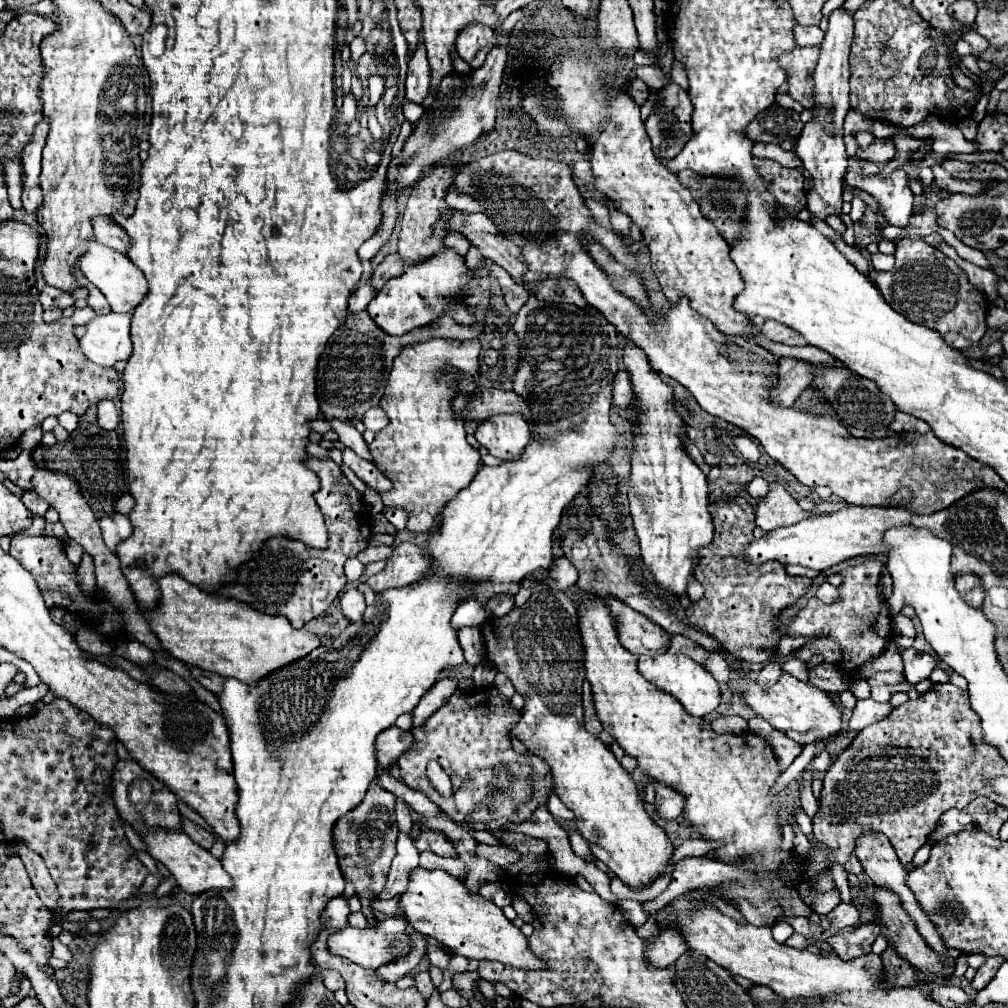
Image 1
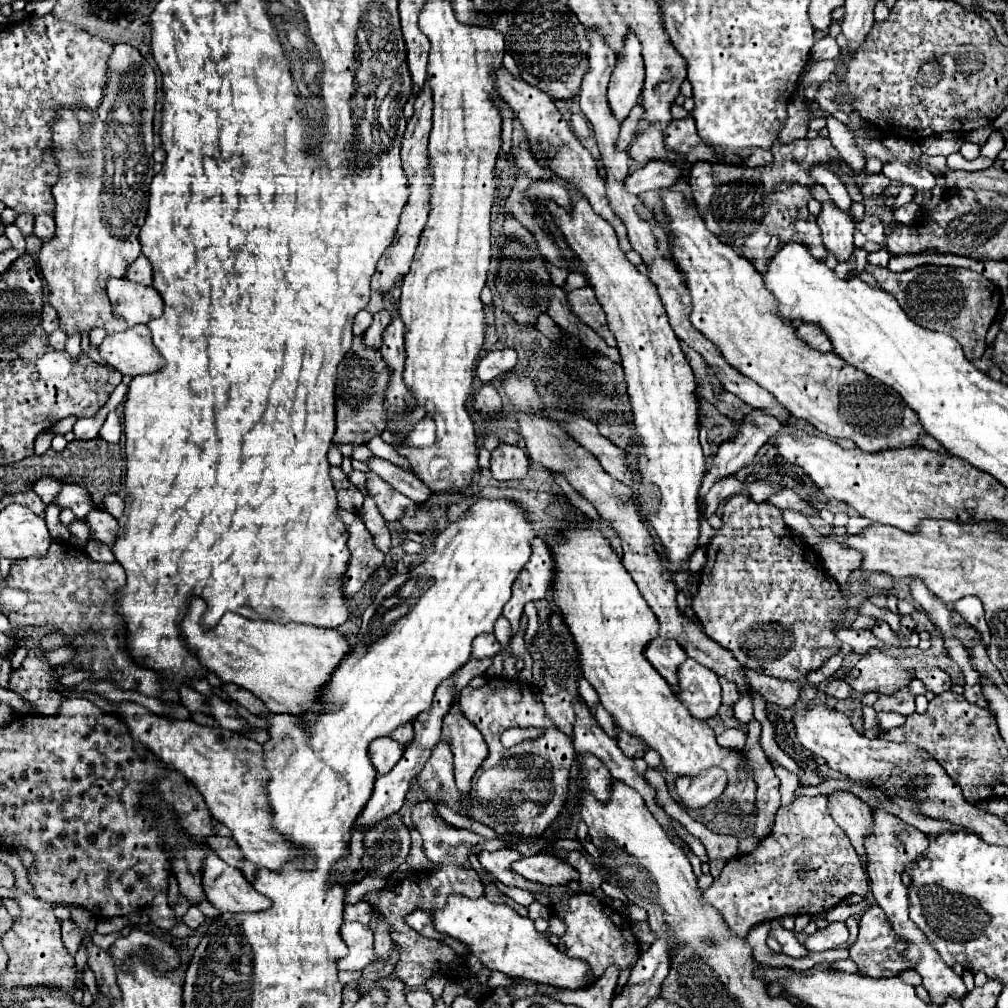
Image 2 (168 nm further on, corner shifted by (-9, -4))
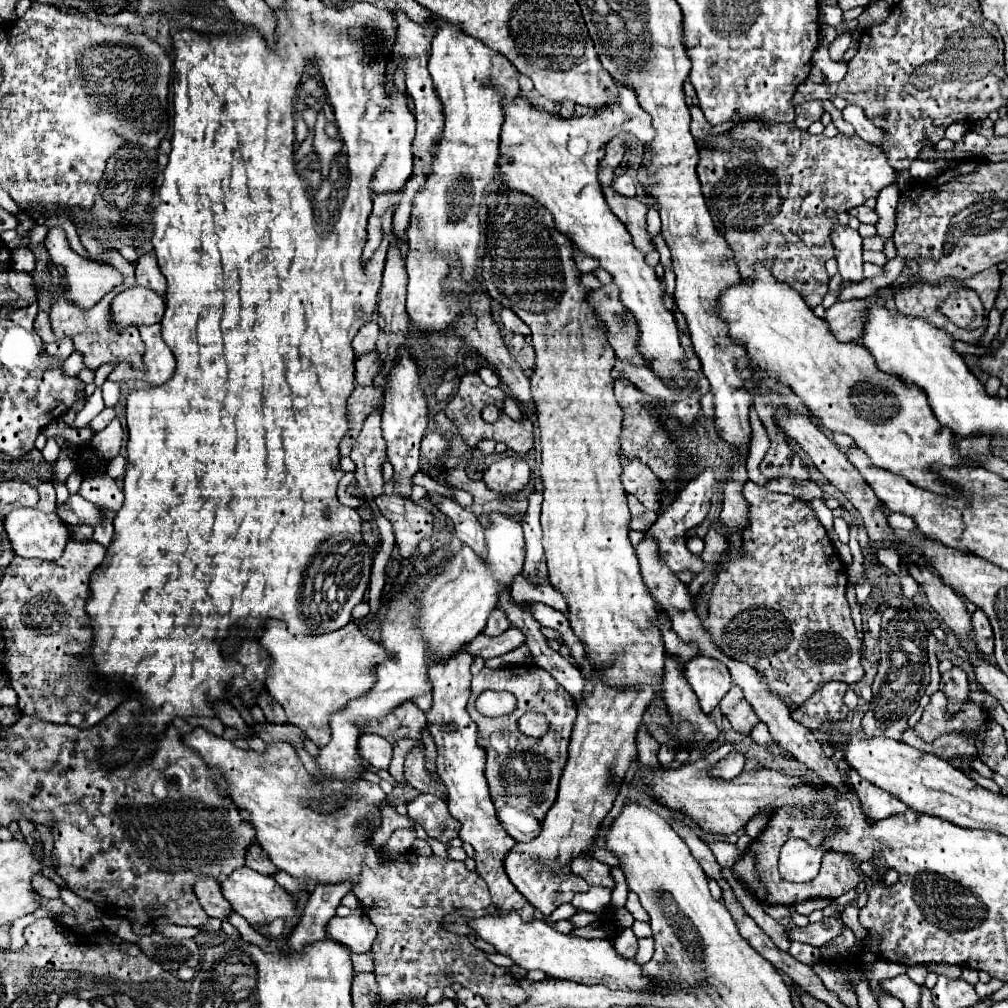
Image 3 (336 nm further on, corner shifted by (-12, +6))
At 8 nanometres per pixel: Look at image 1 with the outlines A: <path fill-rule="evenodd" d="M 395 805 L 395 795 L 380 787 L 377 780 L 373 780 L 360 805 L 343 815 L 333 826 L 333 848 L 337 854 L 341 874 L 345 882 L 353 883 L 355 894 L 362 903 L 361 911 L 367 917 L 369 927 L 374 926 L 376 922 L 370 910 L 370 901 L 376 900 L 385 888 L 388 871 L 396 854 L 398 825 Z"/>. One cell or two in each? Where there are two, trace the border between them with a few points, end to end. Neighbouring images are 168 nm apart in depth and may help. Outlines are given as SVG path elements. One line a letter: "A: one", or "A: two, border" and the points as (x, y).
A: one

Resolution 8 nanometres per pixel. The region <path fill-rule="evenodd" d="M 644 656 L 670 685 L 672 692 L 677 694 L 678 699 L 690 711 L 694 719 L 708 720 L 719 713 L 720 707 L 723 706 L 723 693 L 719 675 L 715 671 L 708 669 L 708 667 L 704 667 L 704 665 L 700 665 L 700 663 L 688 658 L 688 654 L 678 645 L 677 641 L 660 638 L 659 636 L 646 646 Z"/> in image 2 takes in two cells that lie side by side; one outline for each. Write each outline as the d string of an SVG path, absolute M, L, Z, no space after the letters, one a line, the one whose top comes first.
M668 638L653 639L652 643L646 646L644 656L652 663L654 669L662 676L677 694L678 680L677 669L688 659L688 654L678 645L677 641Z
M688 658L677 669L677 680L677 697L684 704L684 707L690 711L694 719L708 720L719 713L720 707L723 706L723 693L719 675L715 671L711 671L708 667L704 667L704 665Z

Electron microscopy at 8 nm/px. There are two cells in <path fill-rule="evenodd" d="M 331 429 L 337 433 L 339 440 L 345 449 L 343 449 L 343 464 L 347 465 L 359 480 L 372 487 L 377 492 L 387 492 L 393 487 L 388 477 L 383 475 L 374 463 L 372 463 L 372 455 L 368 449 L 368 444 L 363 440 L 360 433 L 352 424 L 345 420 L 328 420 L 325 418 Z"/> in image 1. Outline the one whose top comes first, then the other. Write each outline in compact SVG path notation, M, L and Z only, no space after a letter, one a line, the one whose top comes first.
M325 418L327 424L331 426L331 429L337 433L339 440L343 445L350 447L358 452L359 457L365 460L372 461L372 455L368 449L368 444L363 440L362 433L360 433L352 424L353 422L347 422L345 420L328 420Z
M345 447L343 449L343 464L347 465L359 480L367 484L369 487L372 487L377 492L387 492L390 491L393 487L391 481L388 477L383 475L377 467L375 467L372 461L368 461L359 457L356 450L351 449L350 447Z

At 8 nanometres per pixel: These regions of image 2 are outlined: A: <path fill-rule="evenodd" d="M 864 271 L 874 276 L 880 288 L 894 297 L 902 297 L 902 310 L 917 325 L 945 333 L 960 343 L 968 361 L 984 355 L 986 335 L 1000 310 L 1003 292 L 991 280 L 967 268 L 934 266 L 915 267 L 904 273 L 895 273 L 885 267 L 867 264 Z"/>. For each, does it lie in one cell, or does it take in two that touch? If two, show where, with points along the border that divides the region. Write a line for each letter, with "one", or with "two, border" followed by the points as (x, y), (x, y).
A: one

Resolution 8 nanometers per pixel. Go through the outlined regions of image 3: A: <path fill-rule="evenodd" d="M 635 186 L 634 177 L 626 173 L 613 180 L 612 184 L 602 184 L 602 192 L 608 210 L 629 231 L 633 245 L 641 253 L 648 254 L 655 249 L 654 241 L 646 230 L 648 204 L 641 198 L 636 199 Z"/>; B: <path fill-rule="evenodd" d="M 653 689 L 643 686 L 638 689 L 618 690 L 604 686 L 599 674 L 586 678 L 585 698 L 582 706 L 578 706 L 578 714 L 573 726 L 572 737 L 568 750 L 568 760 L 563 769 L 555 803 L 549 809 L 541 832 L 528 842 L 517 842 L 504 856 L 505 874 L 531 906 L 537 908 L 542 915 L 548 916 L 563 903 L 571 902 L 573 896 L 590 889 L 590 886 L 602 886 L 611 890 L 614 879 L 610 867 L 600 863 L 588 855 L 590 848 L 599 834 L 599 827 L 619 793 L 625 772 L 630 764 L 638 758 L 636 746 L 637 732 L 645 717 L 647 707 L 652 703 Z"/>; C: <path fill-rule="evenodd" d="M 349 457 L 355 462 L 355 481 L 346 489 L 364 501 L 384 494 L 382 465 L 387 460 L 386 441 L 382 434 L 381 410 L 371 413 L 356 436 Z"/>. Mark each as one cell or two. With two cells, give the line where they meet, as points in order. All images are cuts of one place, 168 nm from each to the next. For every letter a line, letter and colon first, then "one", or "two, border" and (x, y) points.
A: two, border (612, 184), (618, 192), (634, 196)
B: two, border (587, 855), (578, 854), (573, 857), (568, 862), (568, 868), (590, 885)
C: one

